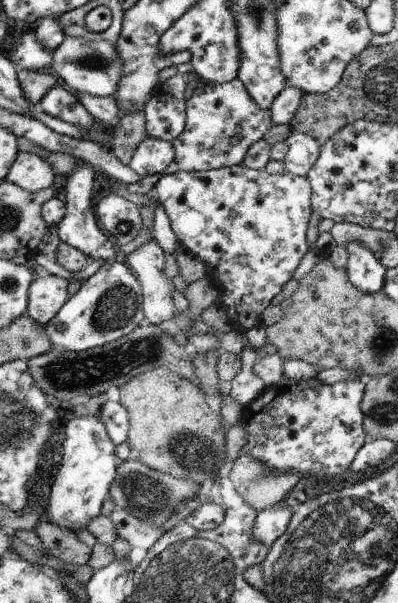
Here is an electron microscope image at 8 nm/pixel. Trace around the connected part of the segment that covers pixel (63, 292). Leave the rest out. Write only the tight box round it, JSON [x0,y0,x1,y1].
[28,275,69,327]

